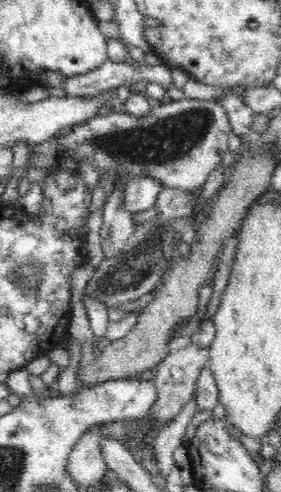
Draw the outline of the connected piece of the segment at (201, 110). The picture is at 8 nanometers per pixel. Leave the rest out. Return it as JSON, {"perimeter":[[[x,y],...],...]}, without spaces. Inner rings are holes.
{"perimeter":[[[186,98],[182,101],[172,101],[167,105],[155,103],[150,113],[142,117],[118,113],[116,110],[104,115],[104,111],[91,117],[81,125],[70,127],[58,143],[58,155],[73,151],[75,161],[92,161],[95,171],[100,178],[111,177],[114,183],[130,179],[125,187],[125,210],[131,213],[147,211],[155,205],[155,201],[163,188],[177,188],[183,192],[195,194],[207,183],[209,175],[220,168],[221,159],[225,152],[231,151],[237,156],[243,151],[243,142],[232,132],[231,123],[225,108],[215,101],[199,101],[199,99]]]}

